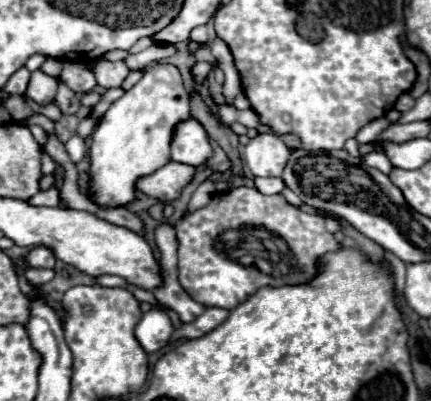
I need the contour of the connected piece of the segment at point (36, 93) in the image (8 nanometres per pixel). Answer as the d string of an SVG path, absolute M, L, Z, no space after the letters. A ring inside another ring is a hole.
M42 69L32 71L30 83L28 83L28 89L26 89L26 95L28 95L30 99L34 99L36 103L40 103L40 105L48 105L48 103L52 103L54 97L56 97L58 83L60 83L58 77L46 75Z

